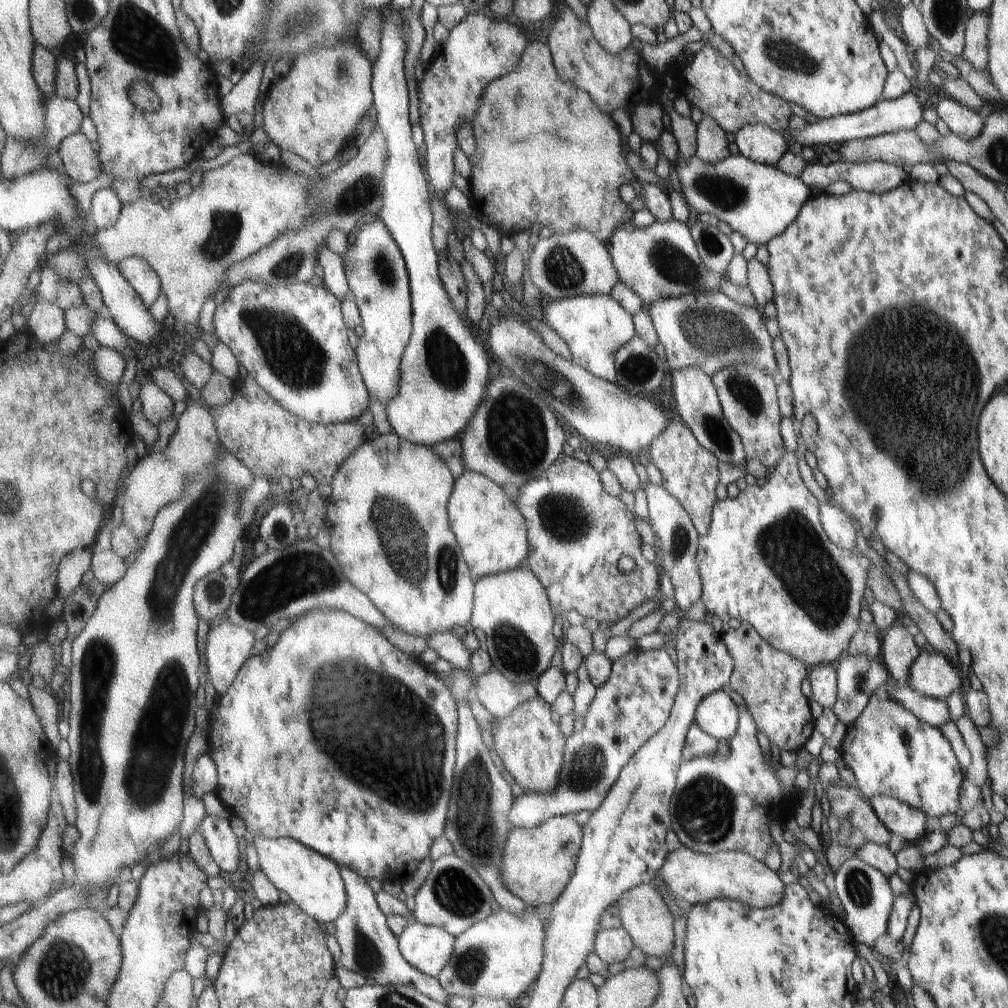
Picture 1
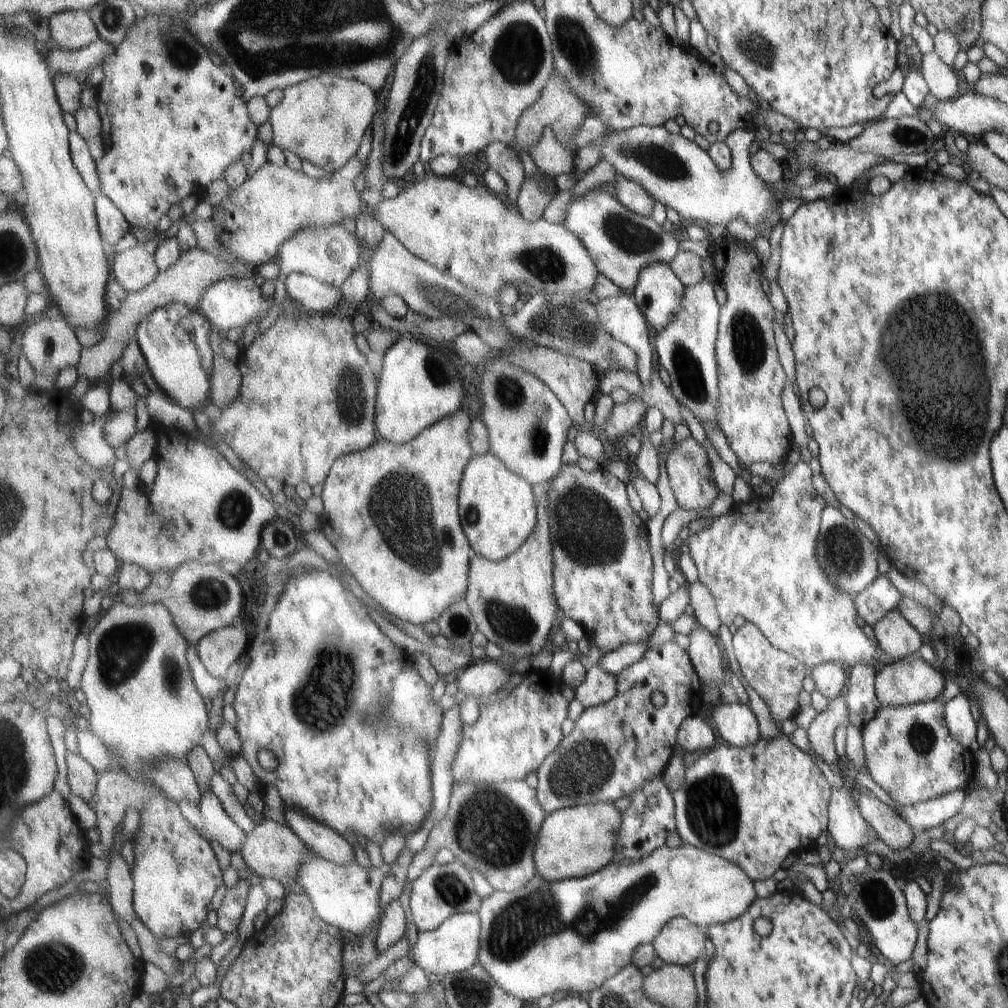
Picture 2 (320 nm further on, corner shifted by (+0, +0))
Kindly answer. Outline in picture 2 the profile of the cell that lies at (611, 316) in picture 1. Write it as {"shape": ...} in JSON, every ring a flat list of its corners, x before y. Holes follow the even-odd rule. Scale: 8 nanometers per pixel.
{"shape":[[626,292,612,299,600,299,595,306,604,328,638,354,641,386,647,387,654,373,655,347,649,340,649,321,644,312]]}

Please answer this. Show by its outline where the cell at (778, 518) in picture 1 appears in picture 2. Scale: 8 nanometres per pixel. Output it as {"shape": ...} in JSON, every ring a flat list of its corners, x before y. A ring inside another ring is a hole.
{"shape":[[799,460,790,471,772,484,771,498,755,495,745,504,733,504,725,515,712,520,703,531,688,538,699,578,715,595,723,624,732,626,733,616,741,614,745,621,757,625,767,639,783,652,793,656,809,671,813,667,833,661,847,668,861,665,877,672,888,660,854,621,856,612,853,597,838,589,818,565,816,544,820,514,824,500,811,484,811,469]]}

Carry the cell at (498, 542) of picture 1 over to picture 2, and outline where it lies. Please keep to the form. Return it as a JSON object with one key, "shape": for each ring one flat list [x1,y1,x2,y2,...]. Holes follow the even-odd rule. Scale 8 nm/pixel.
{"shape":[[493,452,484,455,473,455,468,467,464,470,464,478,460,486,458,498,460,519,468,536,474,554,499,562,517,552,533,534,538,523,538,512,535,507,535,494,531,483,512,469]]}

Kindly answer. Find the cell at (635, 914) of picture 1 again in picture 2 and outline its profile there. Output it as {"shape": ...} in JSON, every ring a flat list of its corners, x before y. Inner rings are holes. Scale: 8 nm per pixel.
{"shape":[[679,917,664,926,653,945,664,962,691,966,697,959,706,958,703,931,692,921]]}

